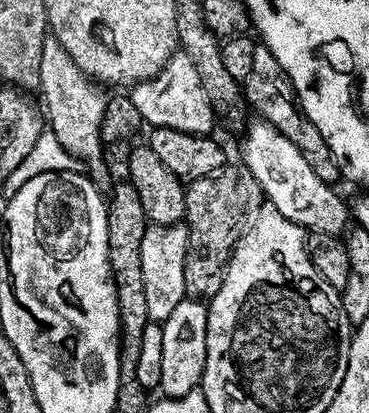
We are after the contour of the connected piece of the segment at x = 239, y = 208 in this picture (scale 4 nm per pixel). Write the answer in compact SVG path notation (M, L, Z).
M243 162L225 163L213 176L198 178L185 187L184 214L188 225L188 245L184 263L184 294L188 298L211 298L218 294L228 271L232 249L244 235L250 218L255 217L266 197L258 178Z

